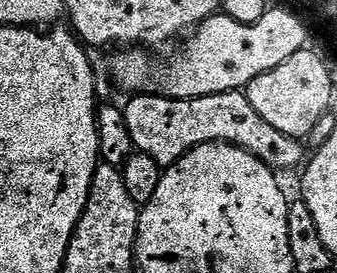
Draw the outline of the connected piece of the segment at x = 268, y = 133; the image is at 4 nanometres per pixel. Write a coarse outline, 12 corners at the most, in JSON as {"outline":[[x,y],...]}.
{"outline":[[241,90],[125,103],[135,151],[161,168],[227,142],[275,172],[299,169],[299,139]]}

